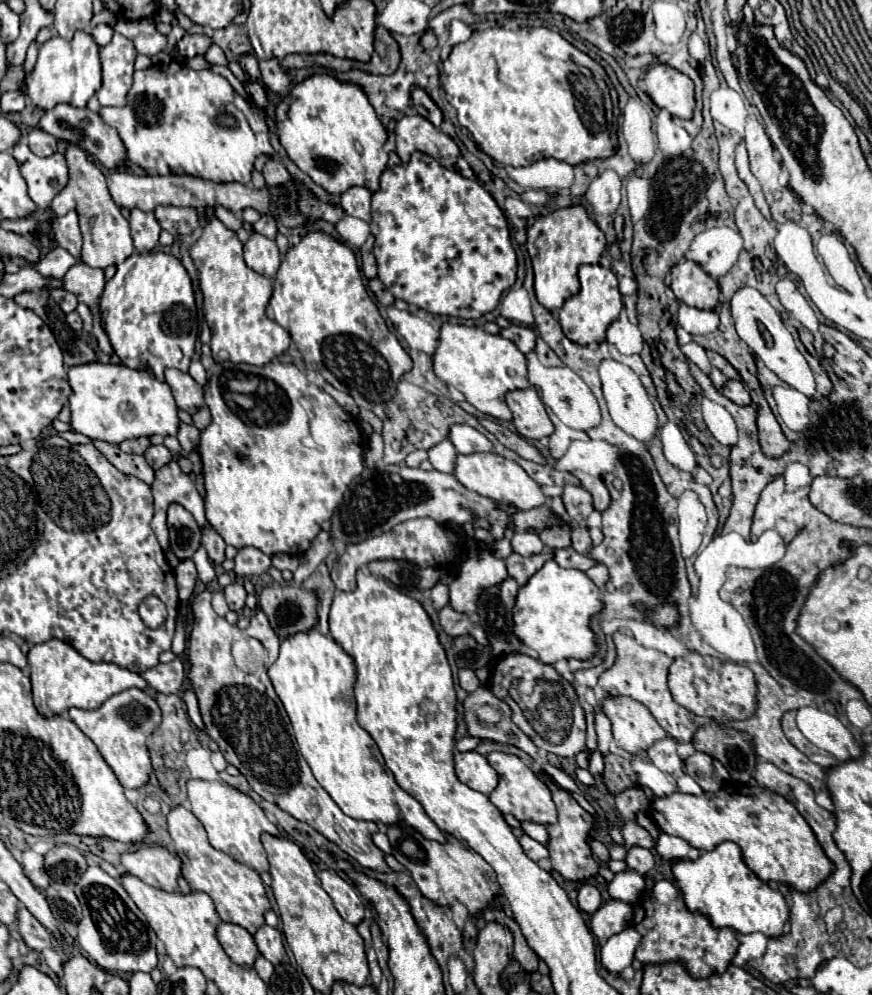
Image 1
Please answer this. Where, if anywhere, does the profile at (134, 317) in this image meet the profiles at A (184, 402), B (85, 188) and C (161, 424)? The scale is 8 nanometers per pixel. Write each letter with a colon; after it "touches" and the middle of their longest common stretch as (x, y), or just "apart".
A: touches (175, 369)
B: touches (125, 258)
C: touches (146, 366)

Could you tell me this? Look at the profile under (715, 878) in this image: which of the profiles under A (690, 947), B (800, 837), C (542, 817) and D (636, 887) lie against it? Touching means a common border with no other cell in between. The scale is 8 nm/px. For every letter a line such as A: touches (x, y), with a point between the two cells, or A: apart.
A: touches (702, 913)
B: touches (743, 860)
C: apart
D: apart

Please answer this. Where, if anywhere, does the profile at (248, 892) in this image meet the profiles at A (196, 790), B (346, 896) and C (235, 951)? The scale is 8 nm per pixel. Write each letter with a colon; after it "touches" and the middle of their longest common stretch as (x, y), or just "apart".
A: touches (215, 847)
B: apart
C: touches (238, 925)

